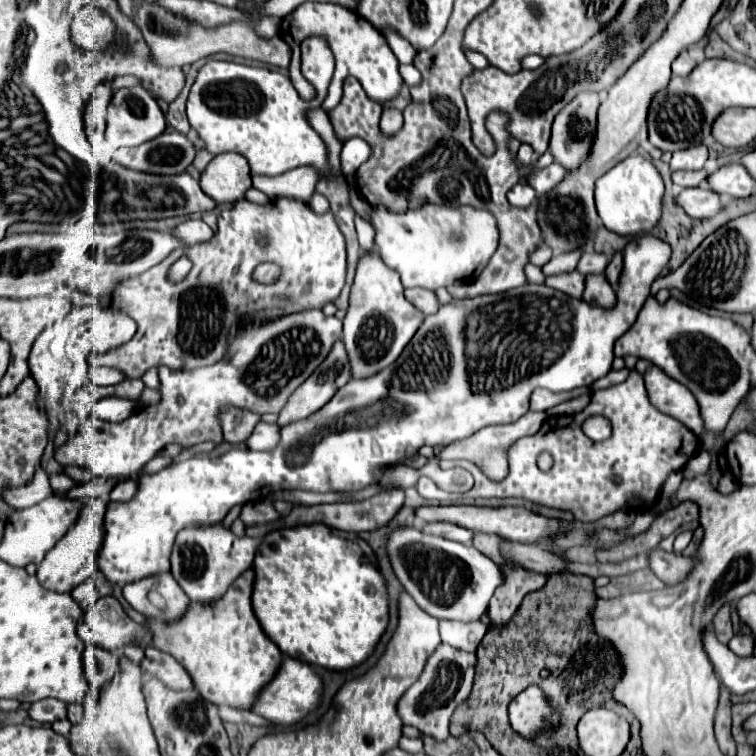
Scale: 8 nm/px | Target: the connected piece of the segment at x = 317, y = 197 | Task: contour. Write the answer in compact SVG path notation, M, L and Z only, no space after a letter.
M314 193L308 202L311 209L317 214L324 214L329 211L330 205L326 197L321 194Z

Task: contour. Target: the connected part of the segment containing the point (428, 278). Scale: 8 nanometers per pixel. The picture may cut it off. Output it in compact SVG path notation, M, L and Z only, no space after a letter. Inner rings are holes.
M426 202L424 206L408 208L406 212L392 212L386 206L378 204L378 206L370 206L370 222L376 230L374 242L376 242L376 248L384 260L384 264L400 274L404 288L420 286L420 288L436 290L440 286L450 286L458 280L474 282L498 248L496 218L488 210L474 208L474 206L456 206L454 208L454 206Z

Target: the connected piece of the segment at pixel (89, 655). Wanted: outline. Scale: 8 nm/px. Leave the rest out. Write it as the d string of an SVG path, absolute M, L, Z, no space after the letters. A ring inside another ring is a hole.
M86 646L82 654L82 666L86 682L100 686L110 680L110 676L114 676L118 668L118 656L98 646Z

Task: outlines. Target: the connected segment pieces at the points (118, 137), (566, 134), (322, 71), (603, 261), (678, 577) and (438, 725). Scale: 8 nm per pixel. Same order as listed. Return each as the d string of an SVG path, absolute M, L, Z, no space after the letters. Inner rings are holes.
M142 86L134 88L120 88L112 94L108 106L108 126L106 126L106 140L114 146L140 146L156 136L160 136L166 128L164 114L156 102L156 98Z
M580 92L556 116L552 124L550 152L566 170L576 168L590 152L600 98L594 92Z
M308 38L301 45L302 76L314 86L316 96L302 100L290 78L268 68L252 68L234 62L206 62L186 102L190 126L204 140L210 154L238 152L256 174L278 176L298 166L312 166L322 176L330 174L330 160L324 140L308 124L304 112L322 104L334 72L334 56L322 38Z
M582 252L576 270L582 272L584 276L586 274L600 274L600 272L606 270L606 264L608 264L608 258L604 254L598 254L598 252Z
M654 550L650 554L650 568L664 584L674 586L674 584L680 584L686 580L690 570L694 568L694 562L682 562L682 556L678 556L678 554Z
M442 642L426 660L426 666L418 680L404 692L402 700L398 700L398 716L402 718L402 722L416 726L420 732L434 736L436 740L446 740L450 716L456 704L464 702L470 696L474 682L474 666L476 656L472 652L464 652Z

